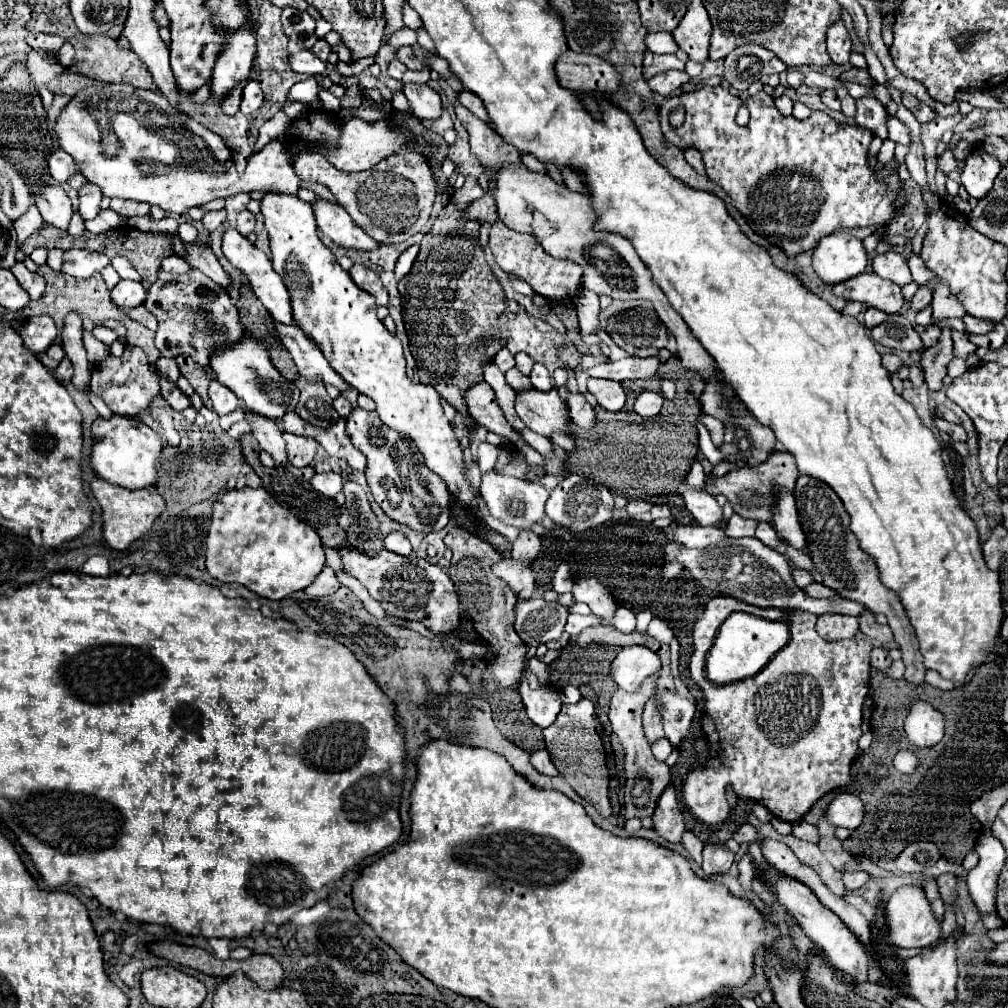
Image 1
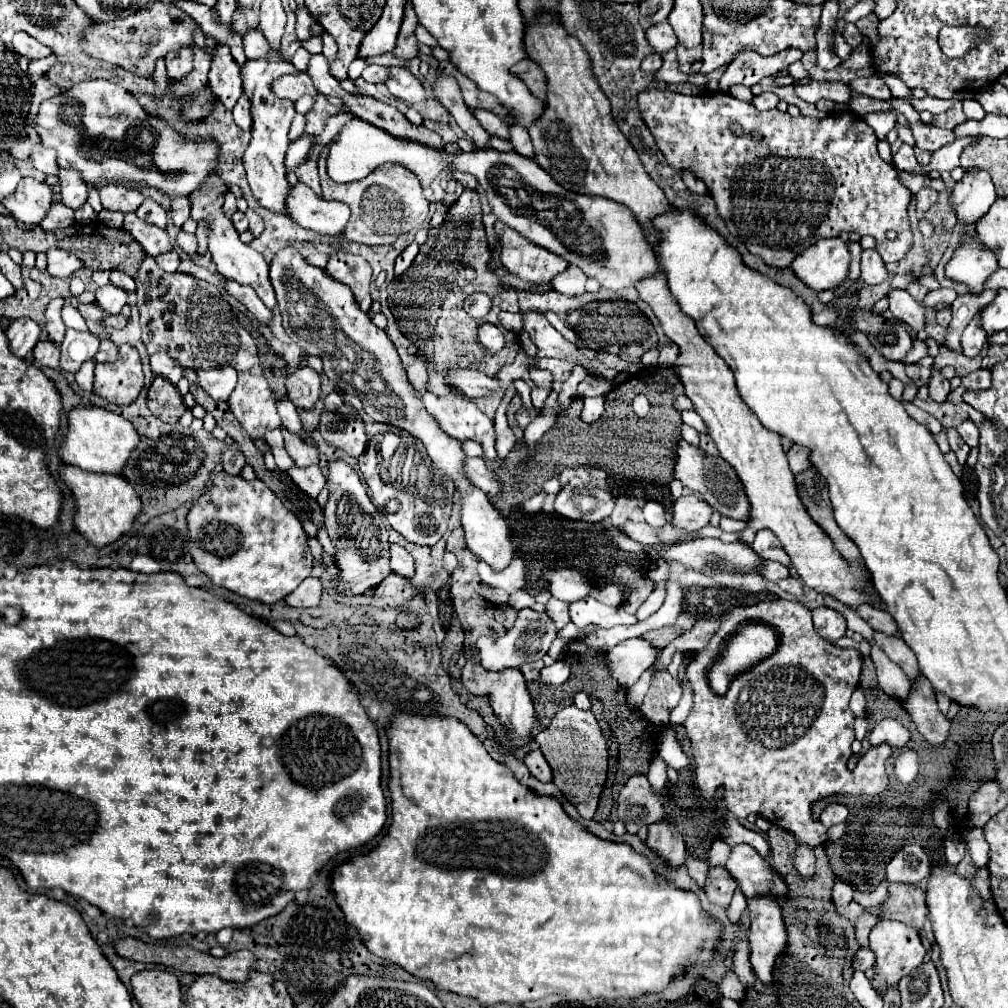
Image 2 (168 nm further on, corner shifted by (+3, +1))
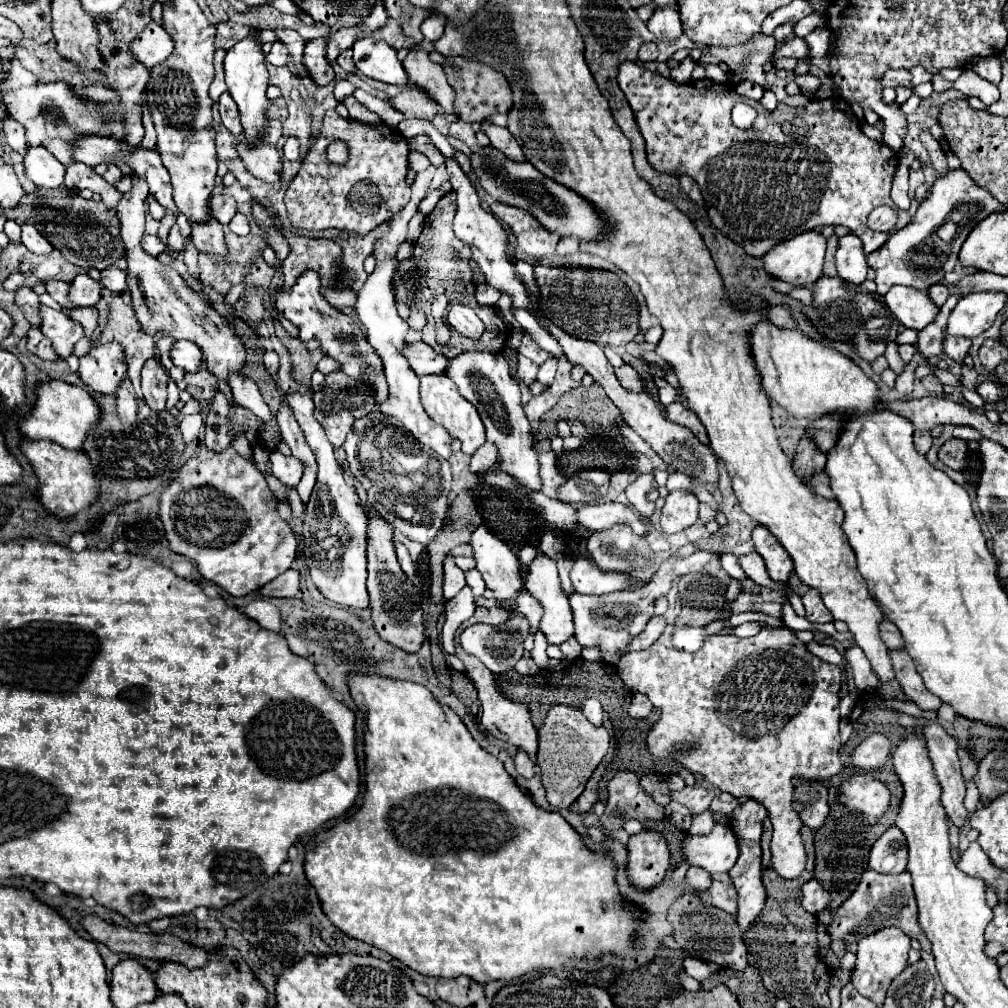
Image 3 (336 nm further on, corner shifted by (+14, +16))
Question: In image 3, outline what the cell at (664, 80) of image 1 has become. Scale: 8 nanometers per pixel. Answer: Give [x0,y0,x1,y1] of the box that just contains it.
[648,6,682,42]

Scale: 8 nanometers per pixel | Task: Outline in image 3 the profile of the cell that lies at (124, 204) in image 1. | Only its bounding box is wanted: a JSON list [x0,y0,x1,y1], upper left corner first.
[94,164,122,184]

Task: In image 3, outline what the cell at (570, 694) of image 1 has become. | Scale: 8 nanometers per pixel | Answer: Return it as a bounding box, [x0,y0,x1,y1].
[582,698,602,726]

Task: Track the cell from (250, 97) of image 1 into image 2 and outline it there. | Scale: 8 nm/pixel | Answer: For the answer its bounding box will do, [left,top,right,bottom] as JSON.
[233,97,251,131]

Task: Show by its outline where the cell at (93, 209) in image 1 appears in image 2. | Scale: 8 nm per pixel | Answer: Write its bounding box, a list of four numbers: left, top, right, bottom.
[59,169,87,211]

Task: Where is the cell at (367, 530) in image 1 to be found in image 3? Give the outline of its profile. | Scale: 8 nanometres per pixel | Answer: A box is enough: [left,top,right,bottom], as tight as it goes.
[284,394,370,608]

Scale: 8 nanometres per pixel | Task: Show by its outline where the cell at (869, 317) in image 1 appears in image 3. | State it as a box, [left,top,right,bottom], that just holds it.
[868,168,1004,296]

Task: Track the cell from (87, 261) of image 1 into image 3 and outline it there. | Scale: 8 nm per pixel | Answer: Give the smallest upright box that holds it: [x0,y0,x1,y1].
[22,226,54,254]

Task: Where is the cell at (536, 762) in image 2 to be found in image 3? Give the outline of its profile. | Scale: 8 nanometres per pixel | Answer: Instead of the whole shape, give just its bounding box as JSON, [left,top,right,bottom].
[514,750,538,778]

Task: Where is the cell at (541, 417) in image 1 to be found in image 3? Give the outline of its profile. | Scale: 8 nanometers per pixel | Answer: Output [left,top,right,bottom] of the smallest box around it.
[404,342,450,376]

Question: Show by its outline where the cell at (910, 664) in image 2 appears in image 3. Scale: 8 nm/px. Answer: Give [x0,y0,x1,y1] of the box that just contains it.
[888,650,942,710]

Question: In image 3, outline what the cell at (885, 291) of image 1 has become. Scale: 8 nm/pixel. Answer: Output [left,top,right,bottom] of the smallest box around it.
[884,286,938,330]

